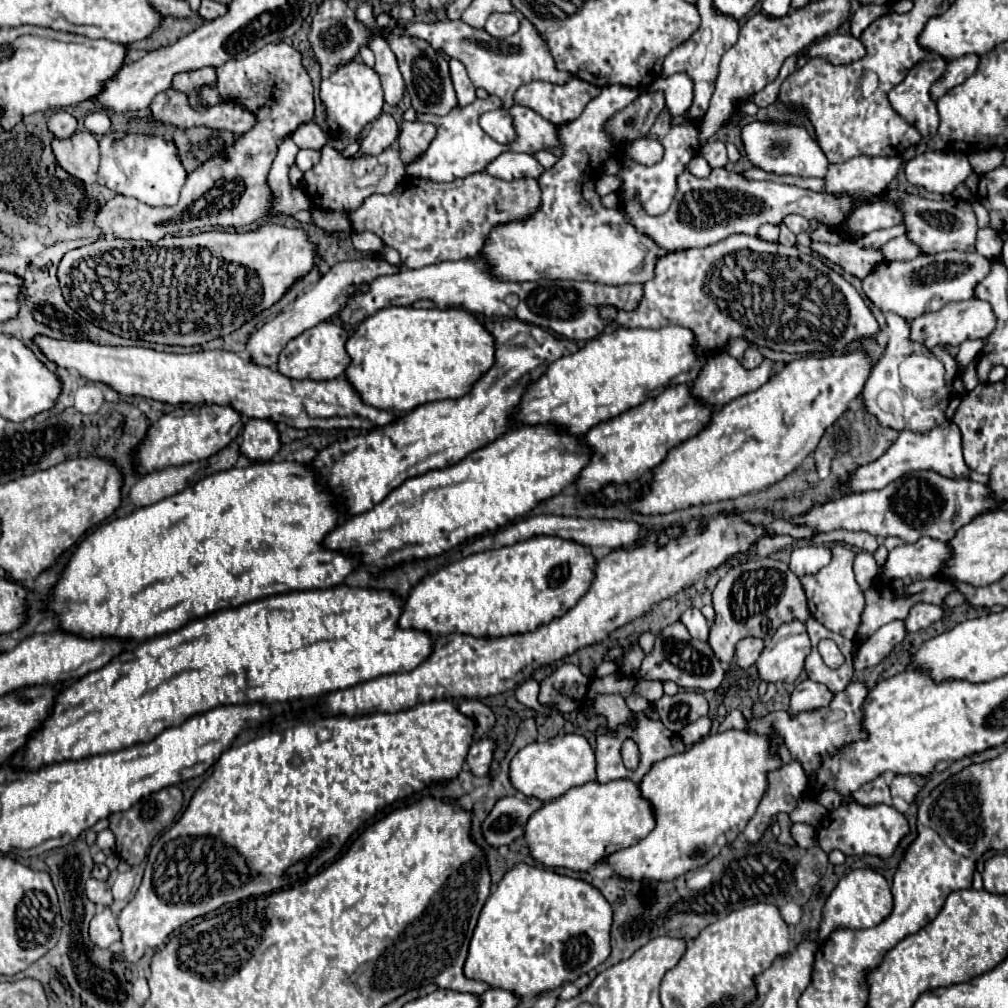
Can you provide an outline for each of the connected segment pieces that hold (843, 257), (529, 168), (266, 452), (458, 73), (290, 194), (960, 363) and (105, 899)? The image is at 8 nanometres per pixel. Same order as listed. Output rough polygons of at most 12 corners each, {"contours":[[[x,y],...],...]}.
{"contours":[[[811,243],[811,249],[863,279],[881,251],[865,251],[853,243]],[[505,151],[485,173],[505,181],[537,177],[543,167],[527,153]],[[247,419],[239,447],[269,461],[281,447],[271,419]],[[449,59],[459,107],[475,101],[463,63]],[[287,137],[267,177],[275,211],[295,215],[313,207],[287,177],[299,147]],[[965,341],[955,355],[957,367],[965,369],[983,347],[983,341]],[[89,879],[85,893],[93,903],[111,905],[107,881]]]}

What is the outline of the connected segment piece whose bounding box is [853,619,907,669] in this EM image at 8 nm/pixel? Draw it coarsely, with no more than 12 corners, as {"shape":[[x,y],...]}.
{"shape":[[903,621],[877,629],[855,655],[855,669],[877,665],[905,637]]}

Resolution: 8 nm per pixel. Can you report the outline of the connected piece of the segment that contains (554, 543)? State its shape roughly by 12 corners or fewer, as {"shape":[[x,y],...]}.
{"shape":[[549,535],[423,577],[397,625],[489,639],[581,599],[587,547]]}

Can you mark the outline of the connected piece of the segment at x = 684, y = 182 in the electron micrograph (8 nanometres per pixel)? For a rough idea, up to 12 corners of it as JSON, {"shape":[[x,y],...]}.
{"shape":[[683,171],[671,207],[625,219],[665,251],[707,247],[791,213],[837,227],[851,195]]}

